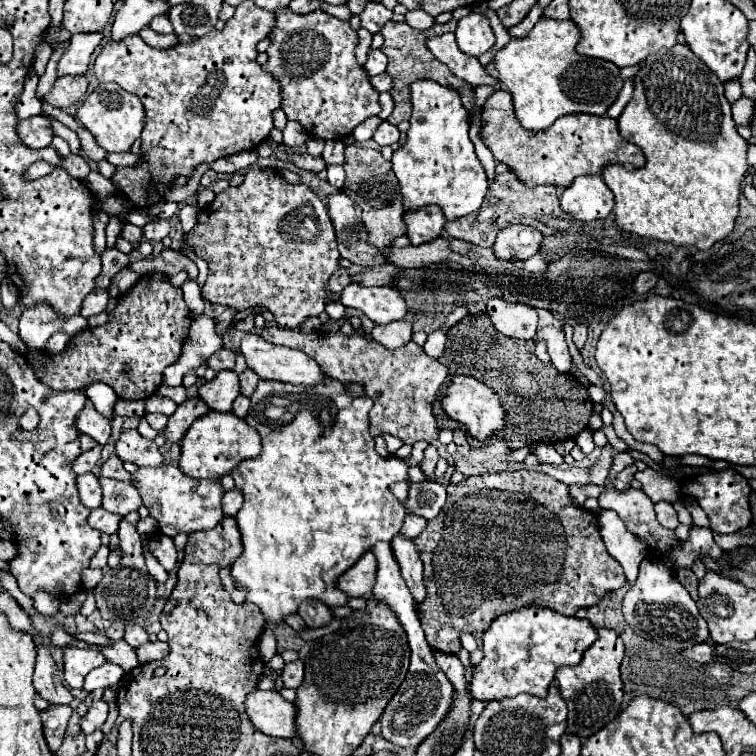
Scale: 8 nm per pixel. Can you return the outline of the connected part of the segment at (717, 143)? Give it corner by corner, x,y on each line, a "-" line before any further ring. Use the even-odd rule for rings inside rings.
674,45
672,49
660,49
660,51
652,53
652,55
648,55
648,59
640,63
640,71
634,75
632,99
628,101
628,105
622,111
622,115
618,117
618,131
626,141
638,143
638,147
642,149
642,153
646,157
646,165
638,167
638,169
632,169
632,171
624,169
622,165
608,165
602,171
604,183
610,187
610,191
614,193
614,199
616,199
614,215
616,215
616,223
618,223
620,229
636,233
640,237
668,241
668,243
674,243
674,245
696,245
700,251
710,249
716,241
722,241
734,229
734,219
738,215
740,181
742,181
742,177
744,177
744,173
748,169
748,161
746,161
748,143
736,131
736,123
732,121
730,103
724,97
724,85
720,83
720,79
716,79
716,75
712,75
712,71
708,71
708,67
696,55
692,55
692,51
686,45

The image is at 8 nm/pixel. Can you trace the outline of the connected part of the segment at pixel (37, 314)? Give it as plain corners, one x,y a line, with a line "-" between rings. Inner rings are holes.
30,307
22,313
18,335
24,341
26,347
42,351
50,339
52,333
64,331
70,337
80,333
84,327
88,327
88,321
82,315
74,315
72,319
60,319
54,311
48,311
48,307

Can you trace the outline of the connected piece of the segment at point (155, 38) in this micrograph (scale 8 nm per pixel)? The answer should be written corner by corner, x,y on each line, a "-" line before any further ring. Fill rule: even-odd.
144,27
140,33
138,33
148,45
152,45
152,47
158,47
158,49
166,49
166,47
172,47
172,45
176,45
176,41
178,41
178,37
172,33
172,35
162,35
162,33
156,33
156,31
152,31
150,27

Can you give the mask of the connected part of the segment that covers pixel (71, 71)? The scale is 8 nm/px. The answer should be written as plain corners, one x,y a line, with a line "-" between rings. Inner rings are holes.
102,31
96,33
76,33
70,39
68,51
58,61
58,77
64,75
84,75
94,49
102,41

